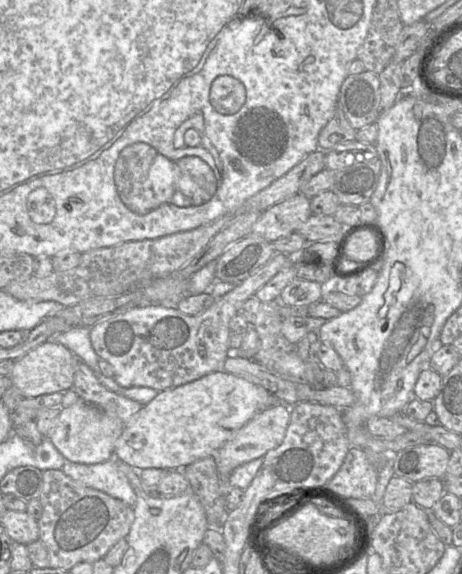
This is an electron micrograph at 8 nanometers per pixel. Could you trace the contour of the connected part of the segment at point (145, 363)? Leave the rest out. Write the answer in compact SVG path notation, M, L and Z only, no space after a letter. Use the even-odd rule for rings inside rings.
M288 254L275 255L253 274L237 284L228 293L215 299L214 303L198 315L187 315L177 308L159 304L134 307L124 313L100 321L90 327L92 346L99 358L108 361L114 368L113 379L122 387L149 387L157 391L171 389L197 380L211 372L224 371L223 364L229 350L230 320L237 315L239 307L272 279L291 261Z

